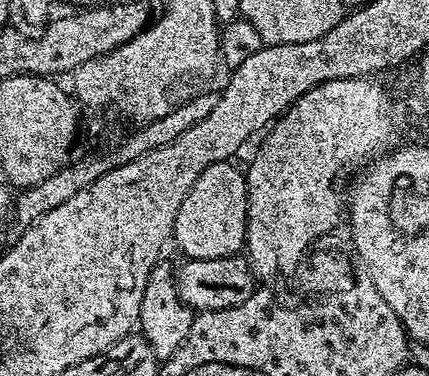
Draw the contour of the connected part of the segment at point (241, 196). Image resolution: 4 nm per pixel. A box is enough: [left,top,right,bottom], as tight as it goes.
[172,161,248,259]

